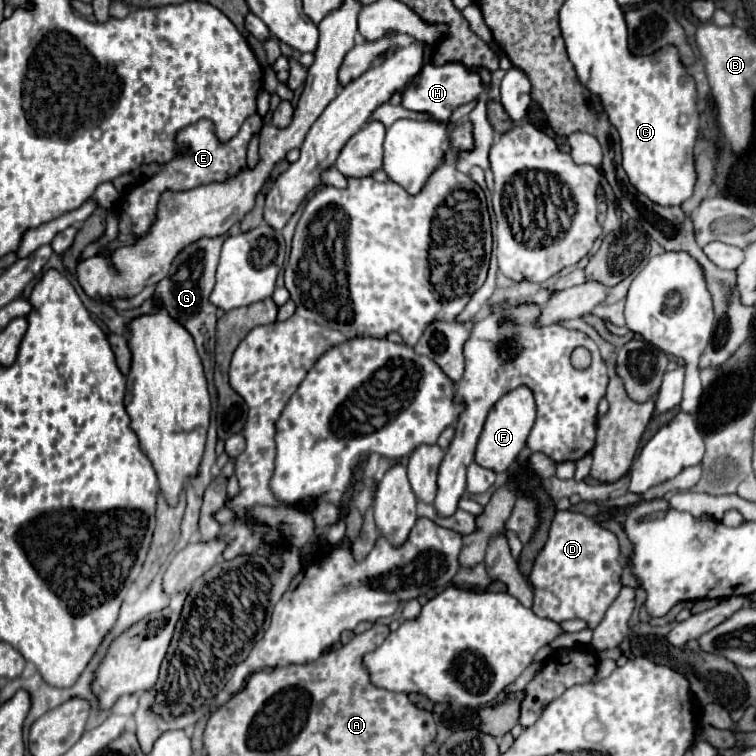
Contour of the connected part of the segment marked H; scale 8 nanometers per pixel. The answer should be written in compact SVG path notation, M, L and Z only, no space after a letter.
M427 62L421 70L421 78L417 80L417 84L409 84L409 88L401 92L401 106L413 112L429 114L433 122L447 122L447 118L455 108L459 108L461 104L473 102L481 92L483 92L481 78L477 74L471 74L463 64L435 66Z

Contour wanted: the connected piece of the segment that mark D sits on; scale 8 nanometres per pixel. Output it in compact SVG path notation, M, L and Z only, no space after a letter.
M569 510L557 512L549 538L529 576L533 584L531 610L537 616L551 620L583 618L591 624L591 628L595 628L621 592L623 566L619 562L619 550L619 540L611 530L595 524L583 514Z

